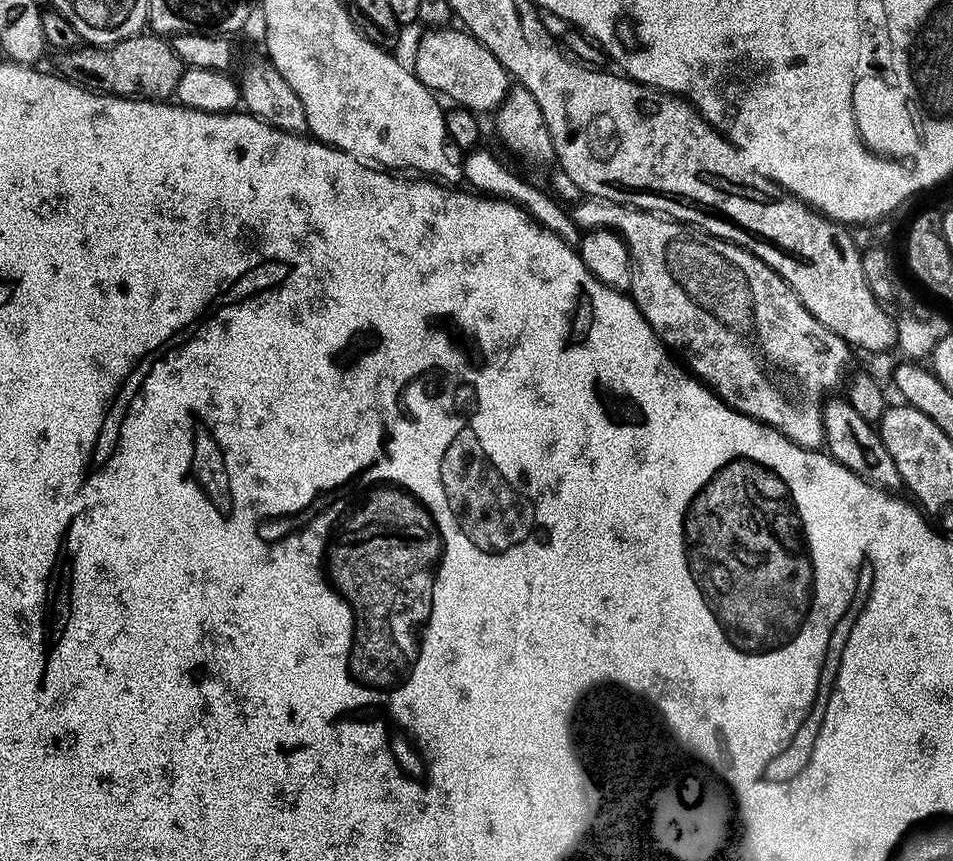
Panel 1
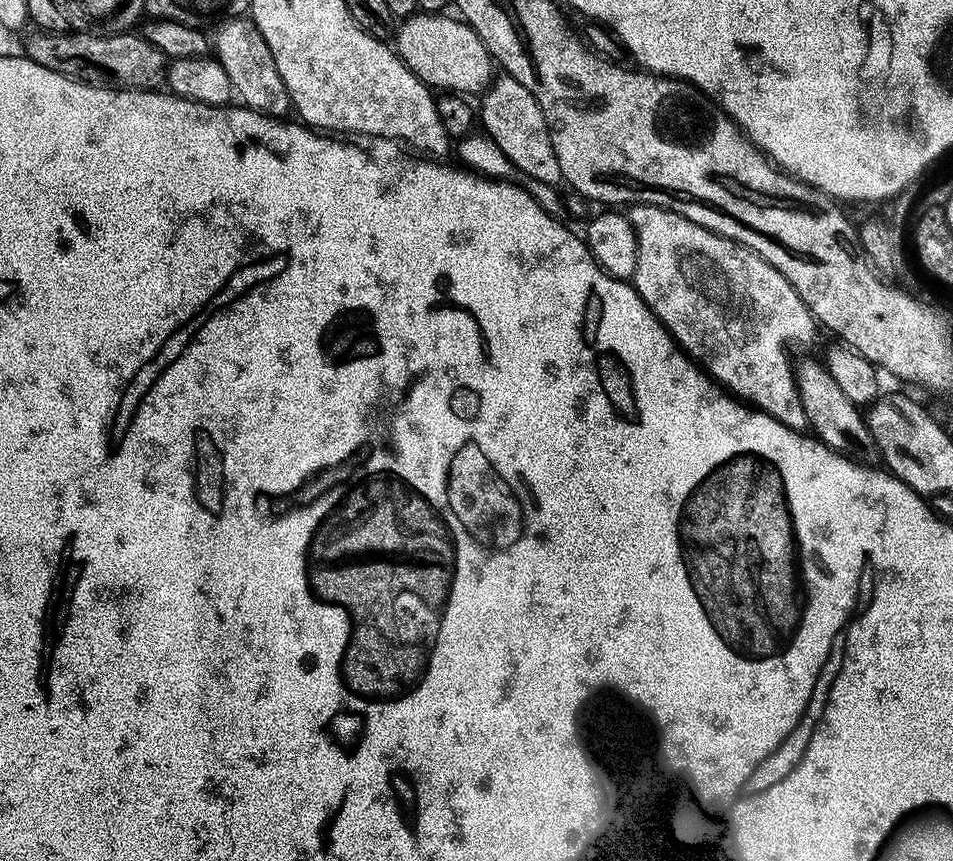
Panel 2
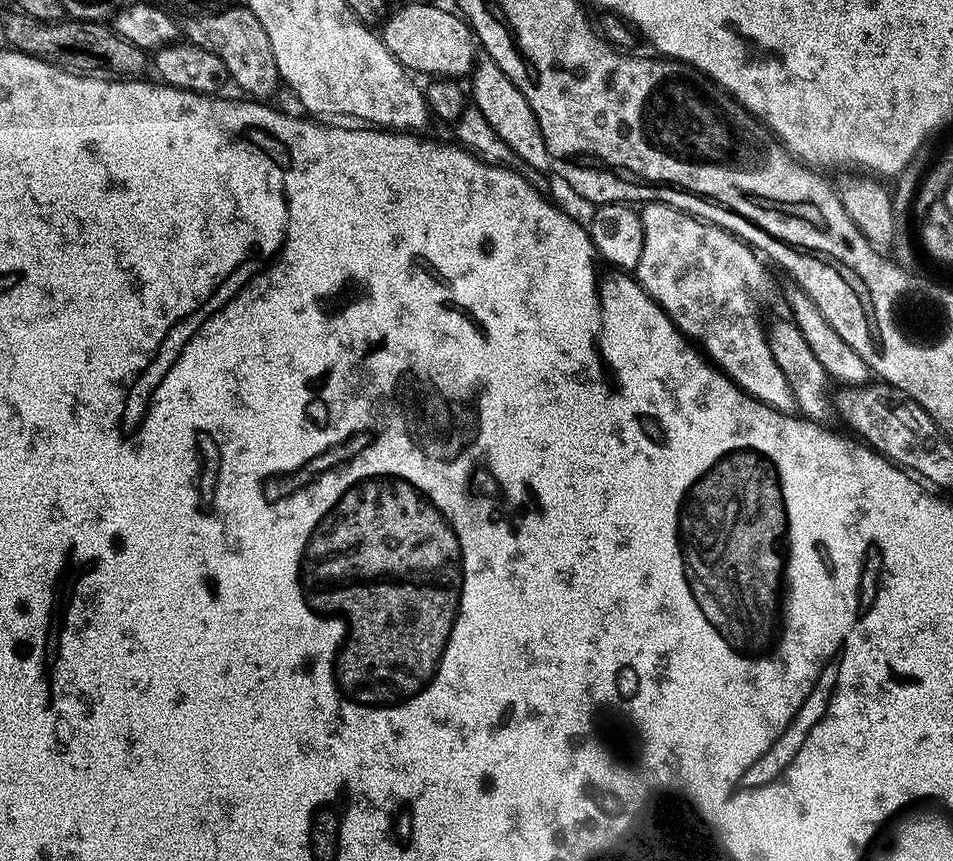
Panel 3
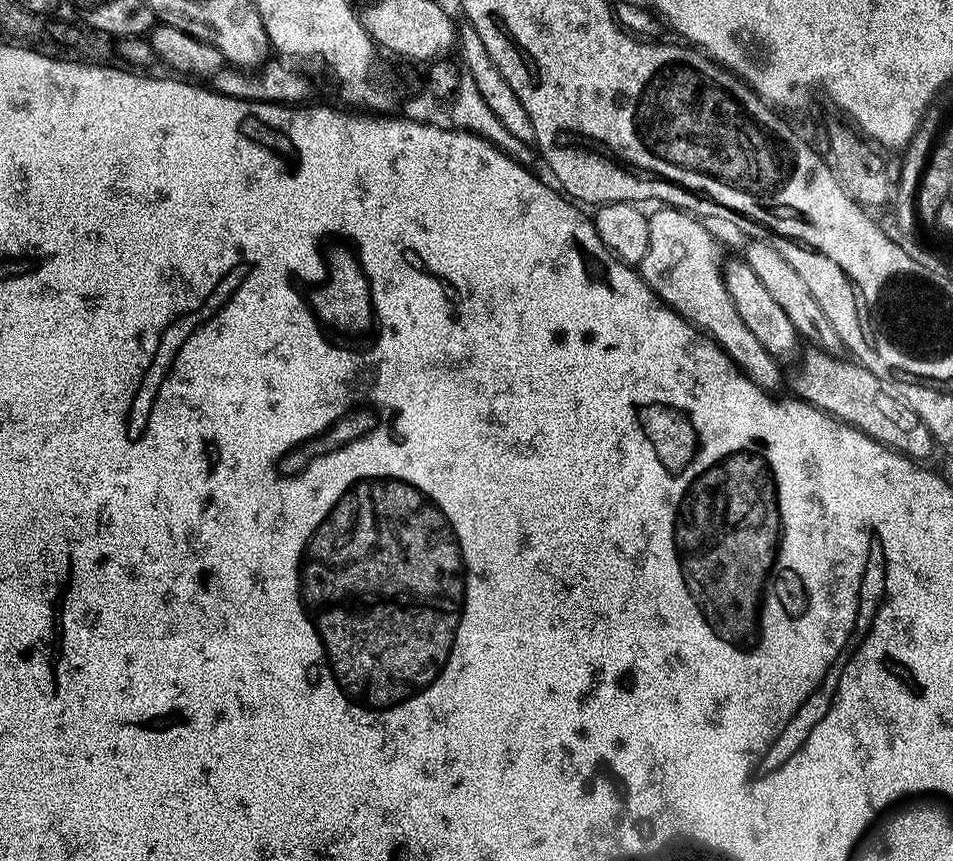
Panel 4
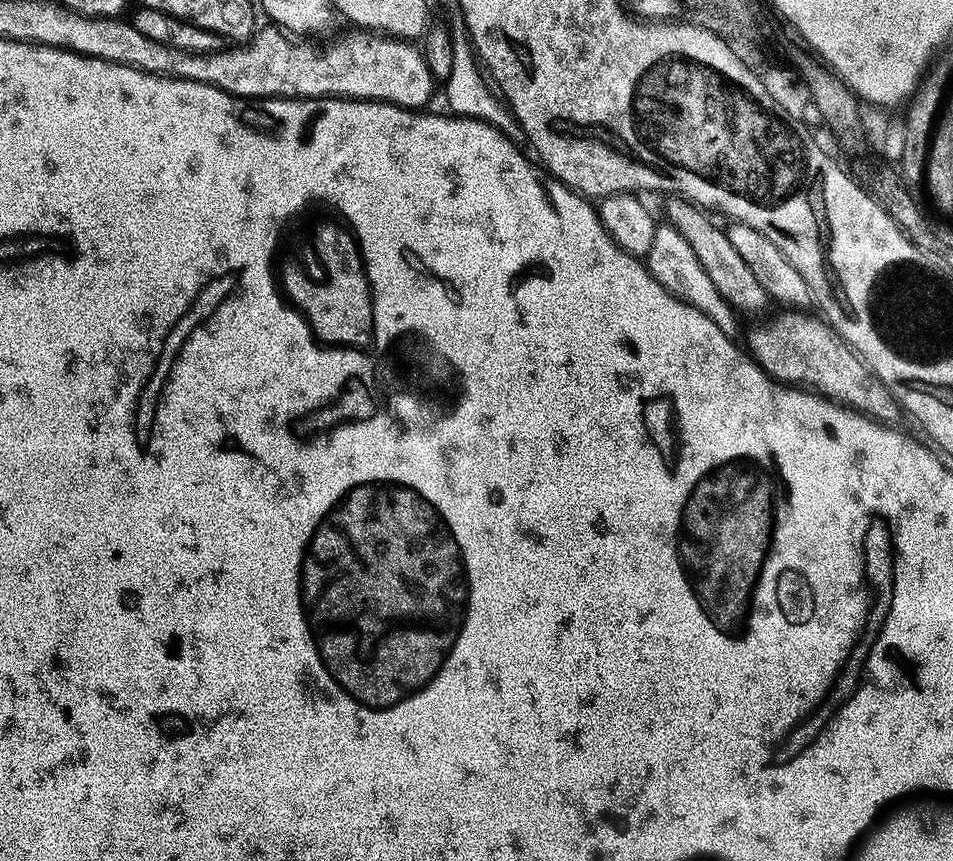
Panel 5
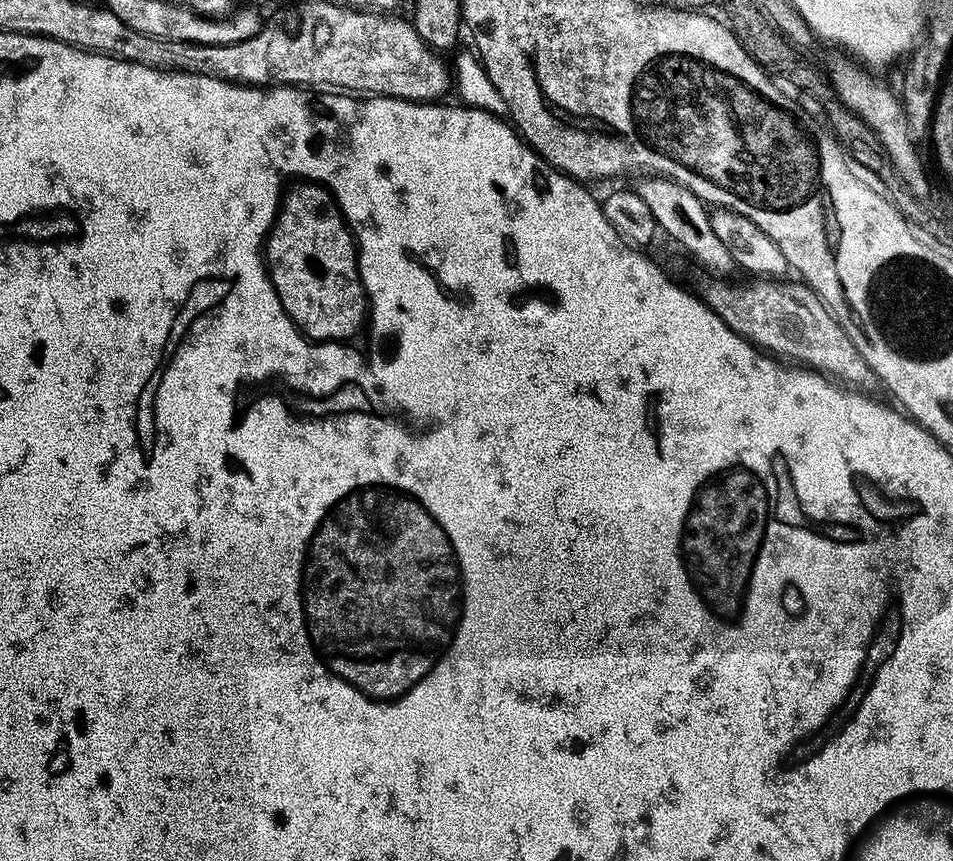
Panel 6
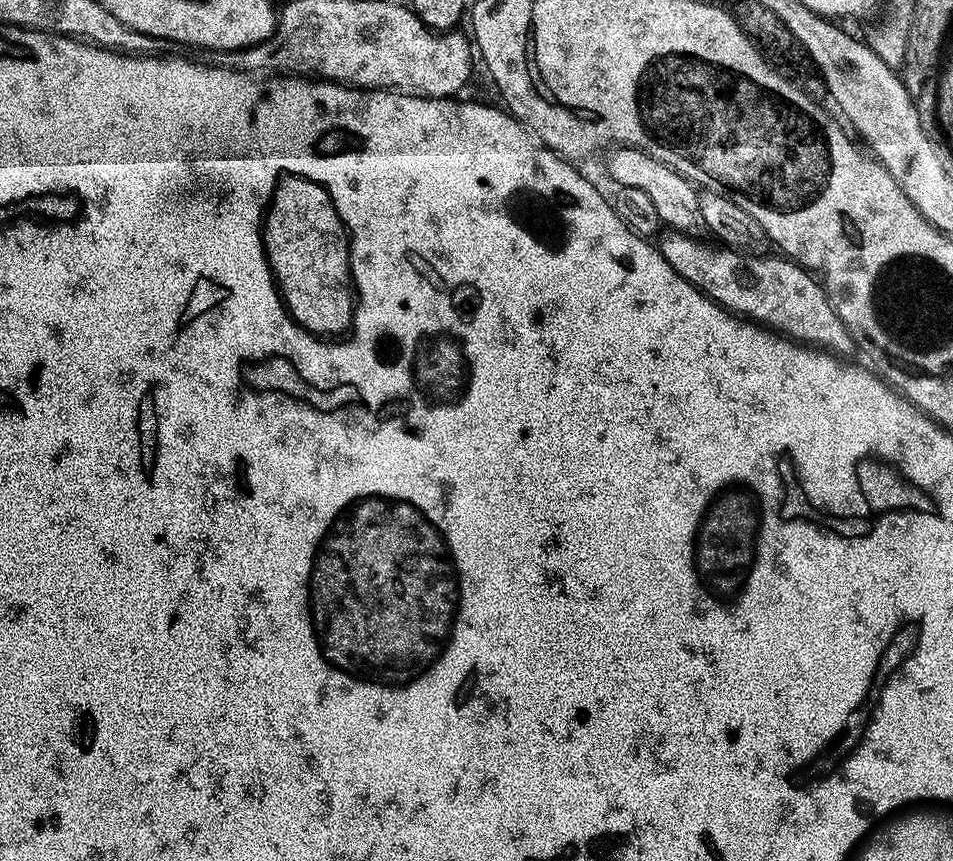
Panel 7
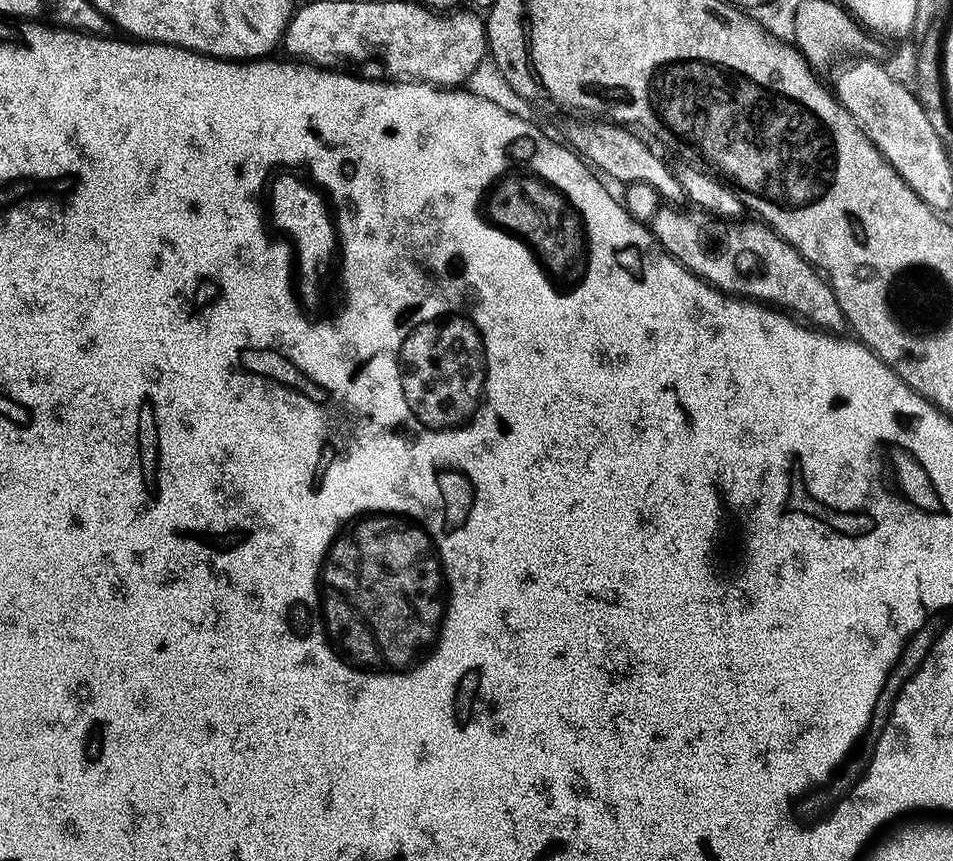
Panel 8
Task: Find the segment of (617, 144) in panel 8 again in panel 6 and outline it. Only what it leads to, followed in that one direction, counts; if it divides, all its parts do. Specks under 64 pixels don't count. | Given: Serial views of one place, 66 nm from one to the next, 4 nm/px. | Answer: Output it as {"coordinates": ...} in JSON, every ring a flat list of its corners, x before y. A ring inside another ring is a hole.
{"coordinates":[[649,175,647,178,640,178,640,179,648,179,648,180,640,180,637,182,637,184,634,184,634,190,637,192,637,194,640,195,642,198,642,202,646,202,646,206,650,206,650,214,654,214,654,218,656,219,656,227,659,229,661,233,664,232,666,235,669,236,670,239,673,240,676,244,681,244,682,247,685,248,686,251,689,252,690,255,693,256,694,259,697,260,698,263,701,264,702,267,705,268,708,272,713,272,711,275,716,278,728,278,731,276,728,276,731,274,731,272,735,273,737,271,736,263,734,262,734,258,730,258,730,253,726,250,726,246,722,246,722,242,719,240,719,238,714,235,714,226,710,226,710,212,709,209,706,207,703,200,699,200,697,196,695,196,694,193,692,193,690,190,686,190,686,186,682,186,678,182,674,182,673,180,669,180,662,176,653,176]]}

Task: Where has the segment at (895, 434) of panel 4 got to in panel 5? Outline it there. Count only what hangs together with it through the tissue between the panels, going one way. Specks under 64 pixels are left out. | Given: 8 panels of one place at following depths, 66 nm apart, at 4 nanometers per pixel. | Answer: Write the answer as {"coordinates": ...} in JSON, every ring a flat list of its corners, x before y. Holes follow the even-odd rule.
{"coordinates":[[780,310,769,324,760,324,748,332,747,349,757,364,785,386,811,390,853,412,860,412,885,426,895,425,902,416,887,384,883,384,855,350,819,315,807,316,804,310]]}

